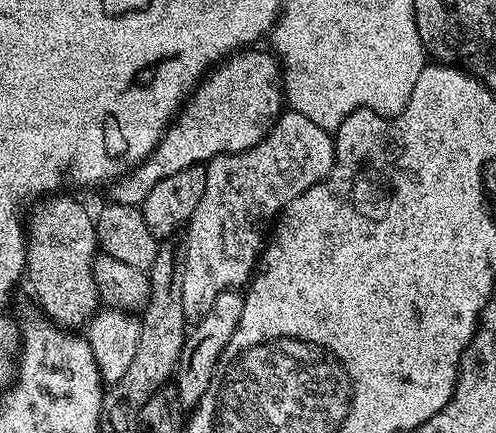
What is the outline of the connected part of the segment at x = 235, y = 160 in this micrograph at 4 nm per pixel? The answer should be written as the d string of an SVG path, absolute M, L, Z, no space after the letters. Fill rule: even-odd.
M291 110L281 111L270 131L250 150L231 152L208 161L204 168L206 184L202 190L202 200L188 219L186 231L183 233L184 252L182 248L180 269L182 310L189 321L195 322L204 316L218 294L243 289L251 281L266 240L265 233L260 233L260 224L267 220L275 221L284 205L298 198L298 194L302 194L318 181L326 179L335 161L333 133L322 130L322 126L314 126L310 118L302 118L302 114Z

